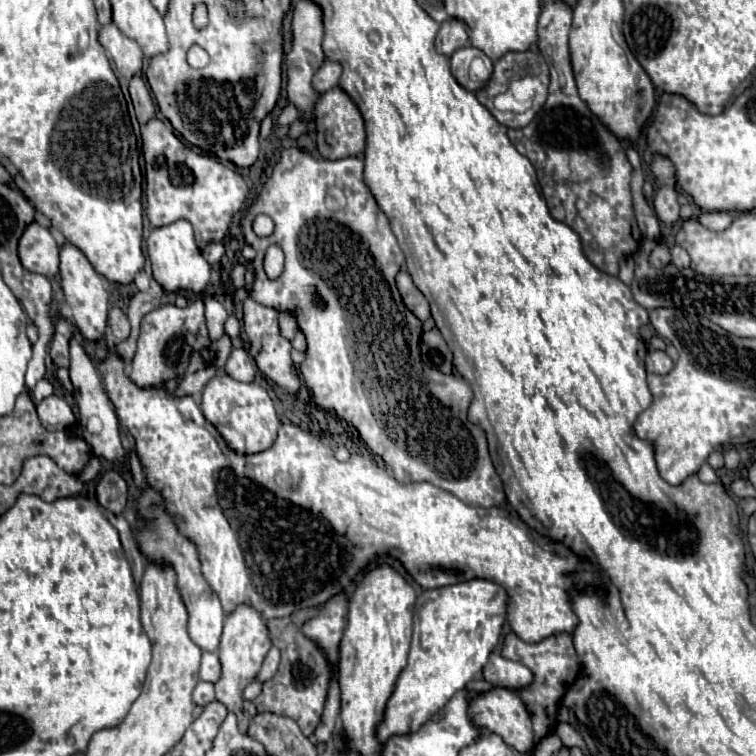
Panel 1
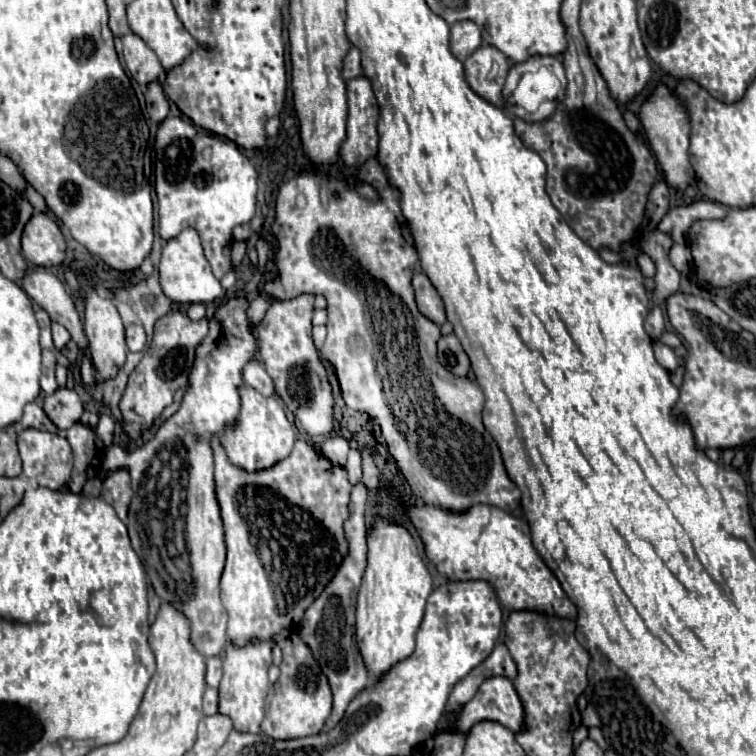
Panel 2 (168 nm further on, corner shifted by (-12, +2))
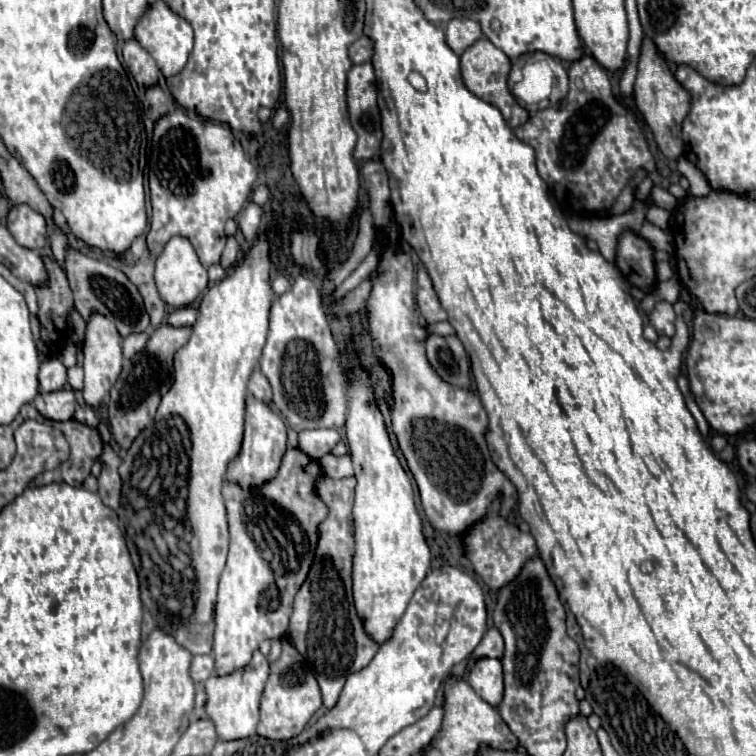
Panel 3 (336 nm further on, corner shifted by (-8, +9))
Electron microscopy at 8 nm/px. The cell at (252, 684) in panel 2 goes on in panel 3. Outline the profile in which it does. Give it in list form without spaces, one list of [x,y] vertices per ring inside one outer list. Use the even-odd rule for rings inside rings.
[[[260,650],[252,654],[252,660],[248,666],[234,670],[232,674],[212,674],[204,684],[206,684],[206,714],[216,726],[216,734],[220,740],[238,740],[238,738],[248,738],[256,734],[258,726],[258,706],[260,706],[260,696],[264,690],[264,684],[268,680],[268,662],[262,656]]]

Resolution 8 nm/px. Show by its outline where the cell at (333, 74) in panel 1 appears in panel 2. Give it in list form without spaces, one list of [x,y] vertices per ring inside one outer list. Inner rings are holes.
[[[352,47],[344,59],[344,67],[342,67],[342,77],[348,81],[348,79],[354,79],[354,77],[360,77],[362,75],[362,67],[360,67],[360,51],[356,47]]]

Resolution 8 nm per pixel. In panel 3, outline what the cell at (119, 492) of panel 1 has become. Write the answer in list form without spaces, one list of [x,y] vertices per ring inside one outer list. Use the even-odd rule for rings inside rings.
[[[106,444],[100,460],[102,460],[102,474],[98,476],[98,494],[108,508],[116,510],[120,504],[120,488],[122,488],[122,480],[118,474],[120,456],[112,450],[110,444]]]

